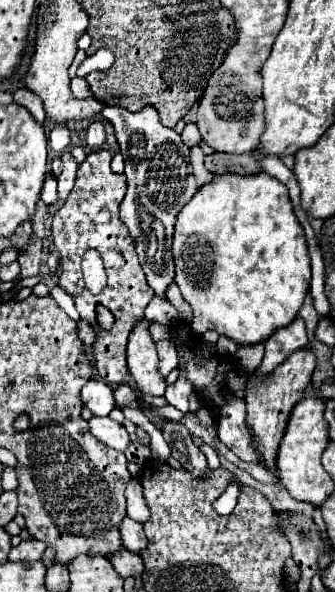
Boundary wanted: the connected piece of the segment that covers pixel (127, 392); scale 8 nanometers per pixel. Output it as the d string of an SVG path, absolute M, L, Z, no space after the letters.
M119 384L119 386L113 390L113 396L115 396L115 404L117 404L117 408L123 408L123 406L139 408L137 394L135 394L135 390L133 390L129 384Z

